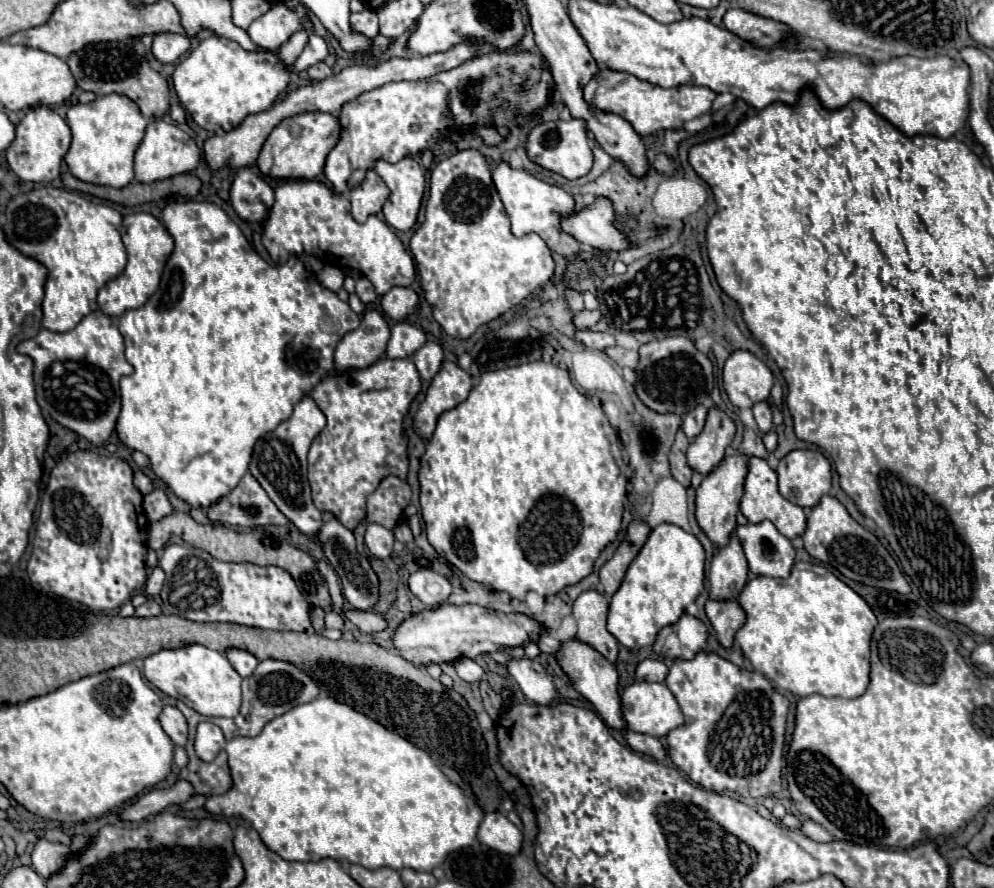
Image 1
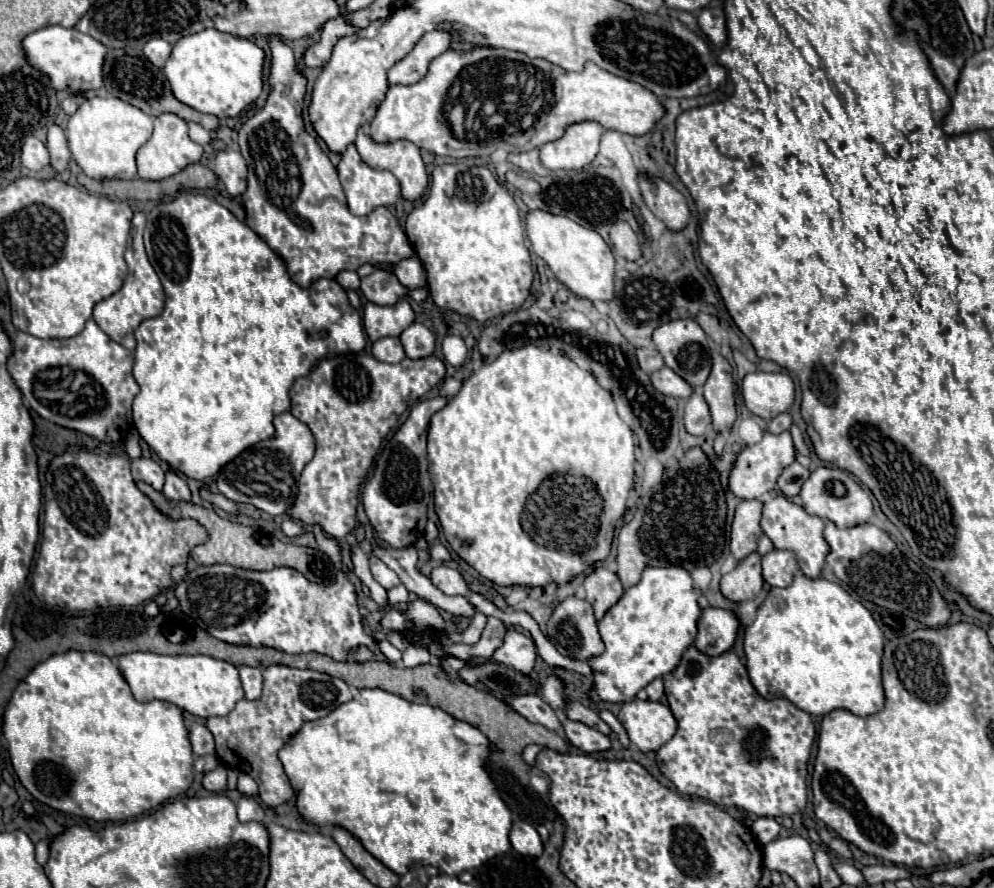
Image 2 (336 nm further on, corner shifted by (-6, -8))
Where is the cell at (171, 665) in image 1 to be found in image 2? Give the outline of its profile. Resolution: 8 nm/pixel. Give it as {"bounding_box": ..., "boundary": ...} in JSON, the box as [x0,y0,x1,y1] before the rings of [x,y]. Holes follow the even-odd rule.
{"bounding_box":[118,653,244,717],"boundary":[[[126,653],[118,657],[118,667],[128,681],[134,697],[142,703],[146,701],[168,701],[176,707],[198,715],[198,717],[224,717],[234,709],[234,705],[244,699],[238,669],[226,661],[208,655],[158,655],[158,653]]]}

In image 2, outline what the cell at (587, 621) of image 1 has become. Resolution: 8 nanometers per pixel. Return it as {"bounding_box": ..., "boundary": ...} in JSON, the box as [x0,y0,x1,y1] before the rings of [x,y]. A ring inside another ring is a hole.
{"bounding_box":[584,567,624,621],"boundary":[[[598,567],[586,577],[584,589],[586,589],[586,601],[590,601],[594,605],[594,613],[598,617],[598,621],[604,617],[604,613],[612,605],[618,603],[618,599],[624,593],[618,575],[606,567]]]}

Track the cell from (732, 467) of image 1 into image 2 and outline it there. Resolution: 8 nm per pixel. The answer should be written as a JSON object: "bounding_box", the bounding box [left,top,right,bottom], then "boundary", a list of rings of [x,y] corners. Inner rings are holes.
{"bounding_box":[730,431,796,499],"boundary":[[[766,431],[760,443],[746,447],[738,455],[738,461],[730,473],[730,489],[738,499],[750,499],[750,497],[760,499],[762,495],[770,493],[776,487],[778,473],[782,473],[782,469],[792,465],[794,461],[796,461],[796,449],[790,431],[784,431],[780,435],[772,435],[770,431]]]}

